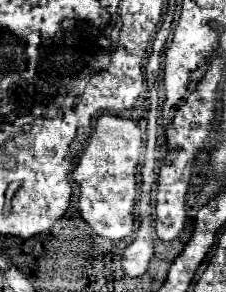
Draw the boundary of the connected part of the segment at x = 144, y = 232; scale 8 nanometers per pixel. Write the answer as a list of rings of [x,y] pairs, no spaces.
[[[143,164],[141,168],[141,198],[137,202],[139,228],[135,240],[125,248],[121,256],[121,268],[127,276],[143,276],[153,258],[153,226],[151,226],[151,188],[155,184],[153,166]]]

